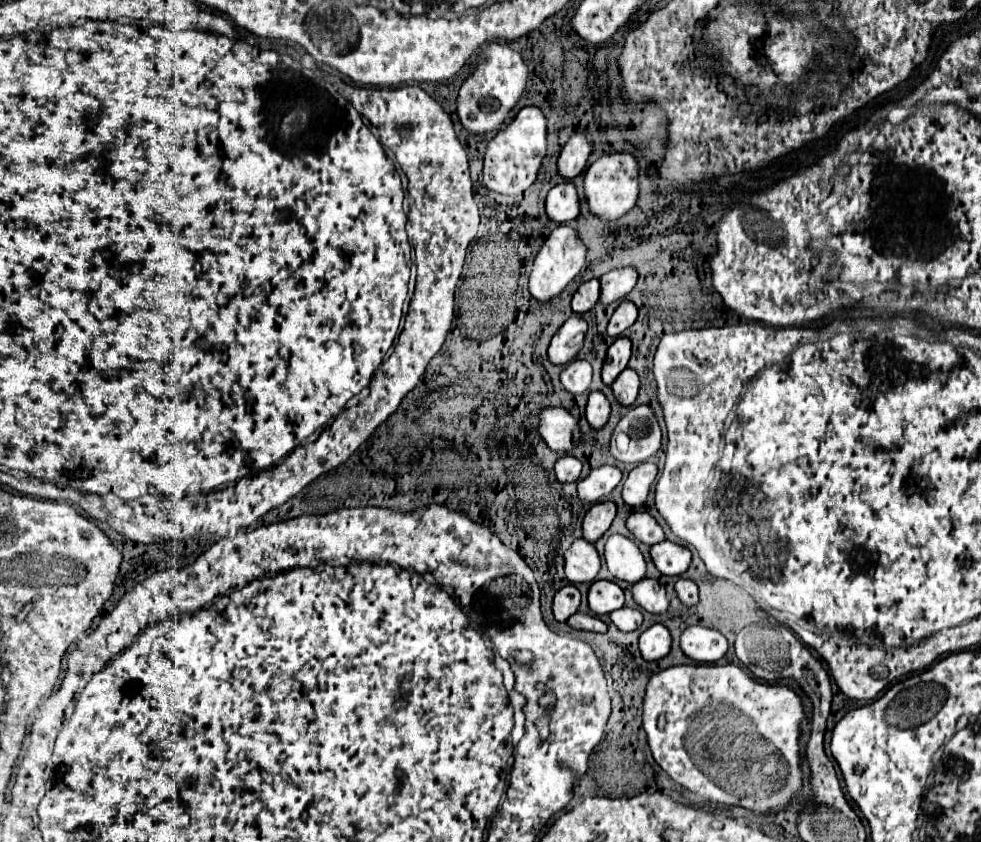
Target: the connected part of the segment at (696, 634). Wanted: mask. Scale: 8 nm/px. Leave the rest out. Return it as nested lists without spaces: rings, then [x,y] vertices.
[[[693,625],[683,631],[681,649],[697,663],[715,663],[727,653],[727,639],[715,629]]]

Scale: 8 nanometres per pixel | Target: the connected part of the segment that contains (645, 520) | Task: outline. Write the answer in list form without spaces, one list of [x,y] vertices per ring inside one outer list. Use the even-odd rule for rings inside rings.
[[[635,511],[635,513],[629,515],[627,529],[633,533],[633,537],[637,541],[641,541],[649,547],[665,539],[665,533],[663,533],[661,525],[649,513],[643,513],[643,511]]]

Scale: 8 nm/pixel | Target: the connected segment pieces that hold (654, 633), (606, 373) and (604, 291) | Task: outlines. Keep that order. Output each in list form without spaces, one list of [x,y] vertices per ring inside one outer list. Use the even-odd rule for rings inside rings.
[[[653,625],[641,633],[639,649],[645,661],[659,661],[671,649],[671,633],[665,625]]]
[[[617,337],[615,343],[607,351],[607,359],[603,363],[603,383],[611,385],[617,375],[627,367],[629,357],[631,357],[631,343],[627,337]]]
[[[623,267],[623,269],[613,269],[605,273],[601,279],[601,297],[599,301],[603,305],[621,301],[637,283],[637,271],[633,267]]]

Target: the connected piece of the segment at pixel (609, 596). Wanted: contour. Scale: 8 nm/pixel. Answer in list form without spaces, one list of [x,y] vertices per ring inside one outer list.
[[[595,581],[589,587],[589,607],[597,615],[611,613],[623,607],[623,603],[625,603],[623,589],[613,581]]]

